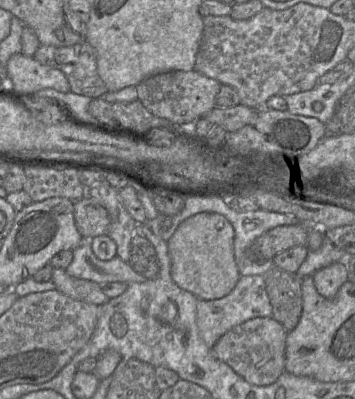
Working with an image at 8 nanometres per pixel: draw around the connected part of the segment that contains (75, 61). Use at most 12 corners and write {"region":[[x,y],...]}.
{"region":[[87,40],[40,45],[34,58],[60,69],[76,94],[108,91]]}

